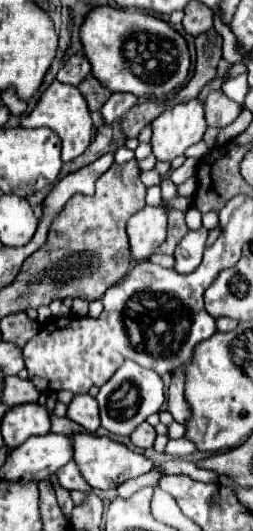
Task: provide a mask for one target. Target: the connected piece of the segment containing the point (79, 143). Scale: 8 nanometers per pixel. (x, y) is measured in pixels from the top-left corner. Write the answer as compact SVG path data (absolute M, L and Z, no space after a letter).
M53 81L49 85L49 89L41 95L37 107L31 111L31 115L25 115L21 119L21 127L49 127L53 129L61 141L63 141L63 147L61 147L61 159L67 163L67 161L73 161L77 159L81 153L85 153L85 149L89 147L91 143L91 133L93 133L93 121L91 121L91 111L87 107L87 101L85 97L79 93L77 87L73 85L65 85L61 81Z

